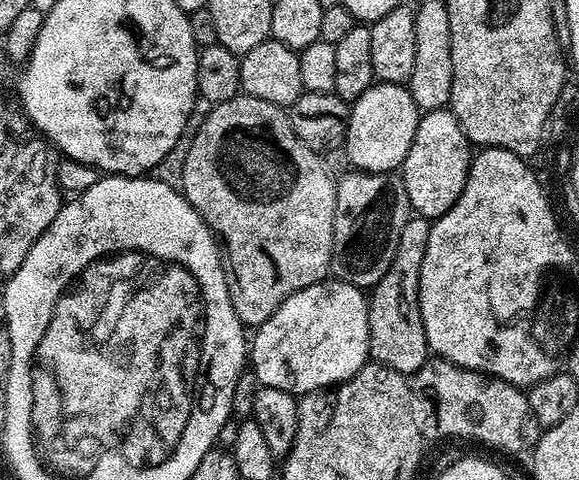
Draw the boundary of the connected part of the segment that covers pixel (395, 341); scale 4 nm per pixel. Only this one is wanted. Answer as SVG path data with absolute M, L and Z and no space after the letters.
M411 216L407 224L403 224L395 256L391 256L391 268L383 272L383 280L372 287L367 298L369 353L372 361L382 362L387 368L395 368L395 372L406 376L412 376L416 370L423 368L423 364L431 357L419 304L419 276L423 268L423 256L427 256L430 225L430 219L420 216Z

